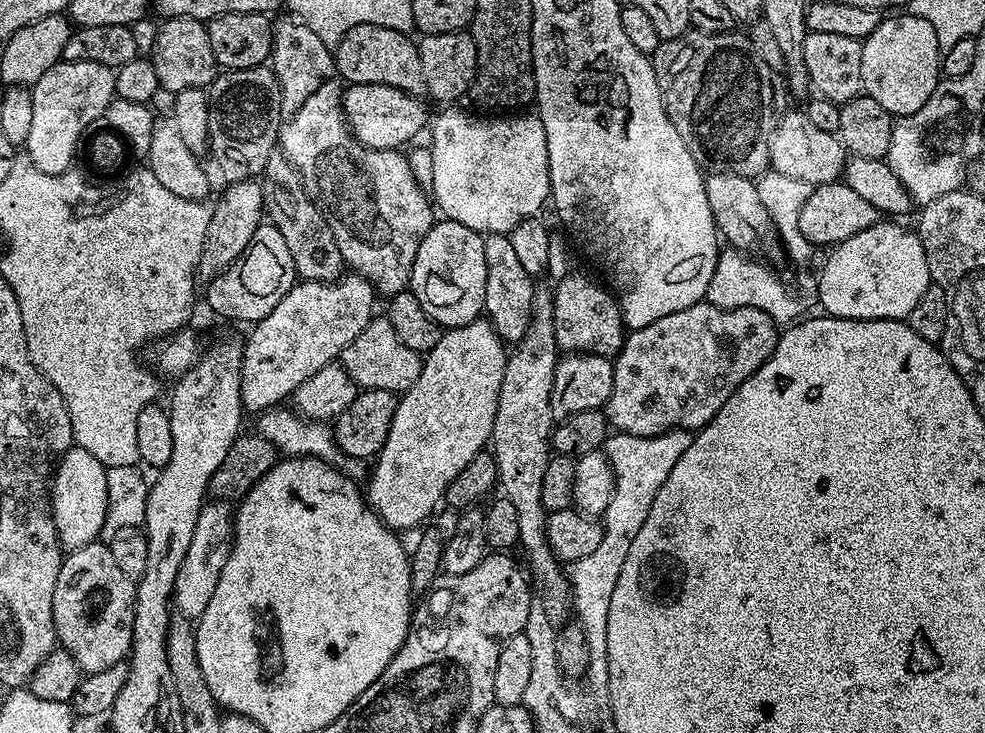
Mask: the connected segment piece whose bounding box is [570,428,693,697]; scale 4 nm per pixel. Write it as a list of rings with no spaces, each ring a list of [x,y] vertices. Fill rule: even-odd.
[[[670,428],[660,436],[631,436],[625,432],[609,435],[604,441],[603,453],[612,464],[614,487],[612,497],[602,517],[604,537],[598,542],[598,550],[586,558],[575,561],[570,570],[570,599],[576,611],[577,621],[582,622],[588,649],[586,679],[596,696],[603,697],[608,690],[608,655],[606,654],[606,626],[610,610],[610,594],[614,594],[614,582],[626,562],[630,542],[634,542],[650,506],[654,506],[654,494],[662,490],[662,482],[670,478],[674,462],[682,458],[686,446],[690,446],[693,433],[683,428]]]

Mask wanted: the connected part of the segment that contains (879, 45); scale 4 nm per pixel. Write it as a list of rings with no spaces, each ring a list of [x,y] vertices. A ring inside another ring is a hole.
[[[892,14],[881,19],[880,25],[862,41],[863,91],[879,102],[893,118],[909,116],[934,94],[942,79],[942,51],[934,27],[922,17],[911,14]]]

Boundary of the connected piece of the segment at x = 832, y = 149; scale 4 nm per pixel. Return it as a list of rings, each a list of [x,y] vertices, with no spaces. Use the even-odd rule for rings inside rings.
[[[807,111],[788,112],[781,120],[779,117],[768,138],[768,145],[771,171],[777,172],[780,176],[806,182],[810,186],[831,184],[841,179],[846,149],[833,133],[818,130],[818,126],[810,122]]]

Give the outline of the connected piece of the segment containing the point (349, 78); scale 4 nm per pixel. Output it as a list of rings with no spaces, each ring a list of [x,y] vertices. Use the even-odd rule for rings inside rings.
[[[354,26],[335,45],[336,70],[349,85],[381,83],[382,86],[397,87],[411,96],[423,97],[428,87],[422,74],[420,49],[412,38],[411,35],[390,30],[386,26]]]

